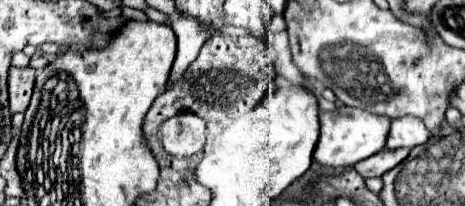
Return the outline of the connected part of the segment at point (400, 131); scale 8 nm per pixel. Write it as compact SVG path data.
M401 116L391 120L389 136L385 142L387 150L397 148L415 148L419 144L425 144L429 140L429 130L425 130L425 124L415 116Z

